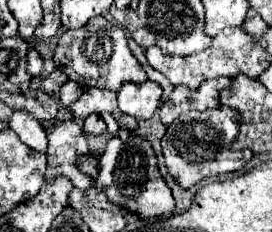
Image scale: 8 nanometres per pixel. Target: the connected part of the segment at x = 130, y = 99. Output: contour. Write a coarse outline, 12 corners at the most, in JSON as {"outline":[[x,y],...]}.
{"outline":[[127,82],[119,110],[149,120],[161,104],[157,82]]}

